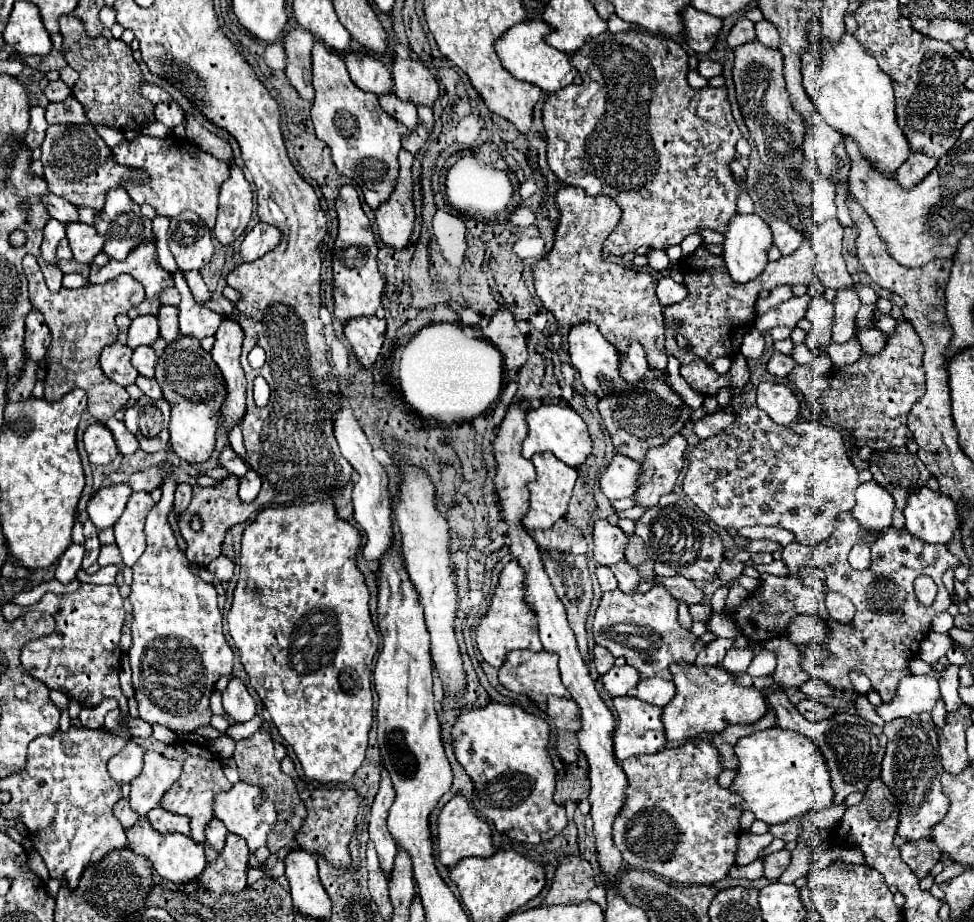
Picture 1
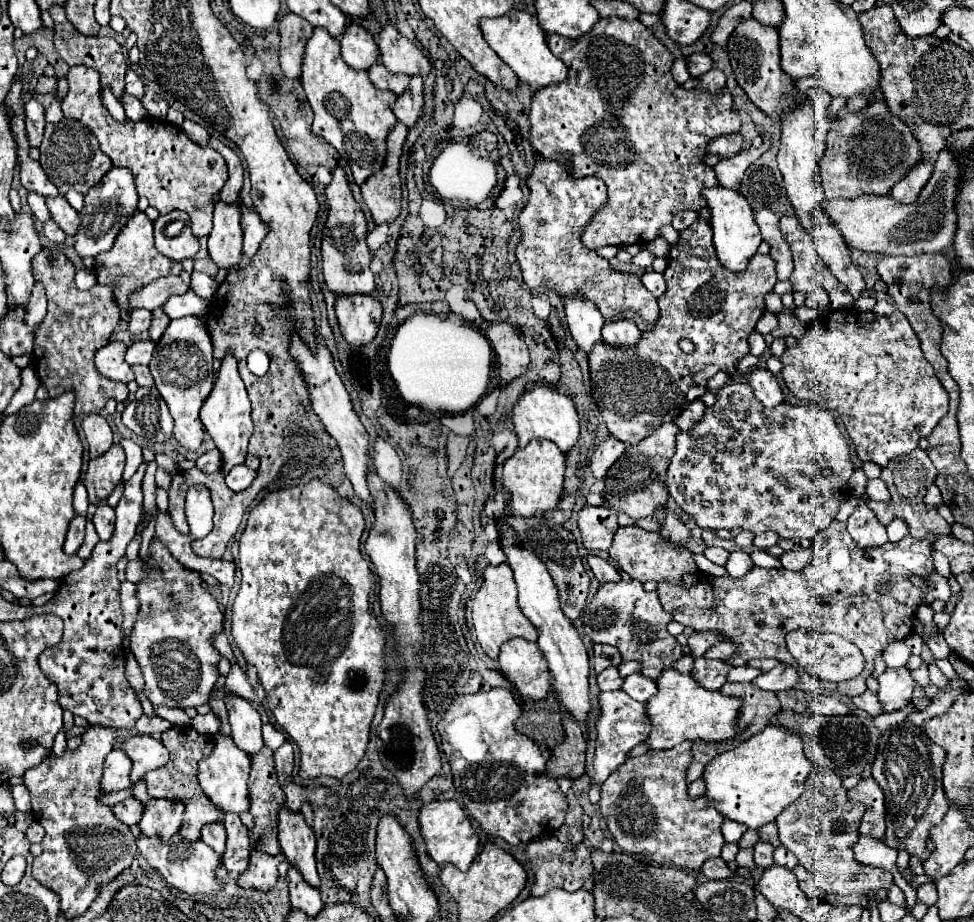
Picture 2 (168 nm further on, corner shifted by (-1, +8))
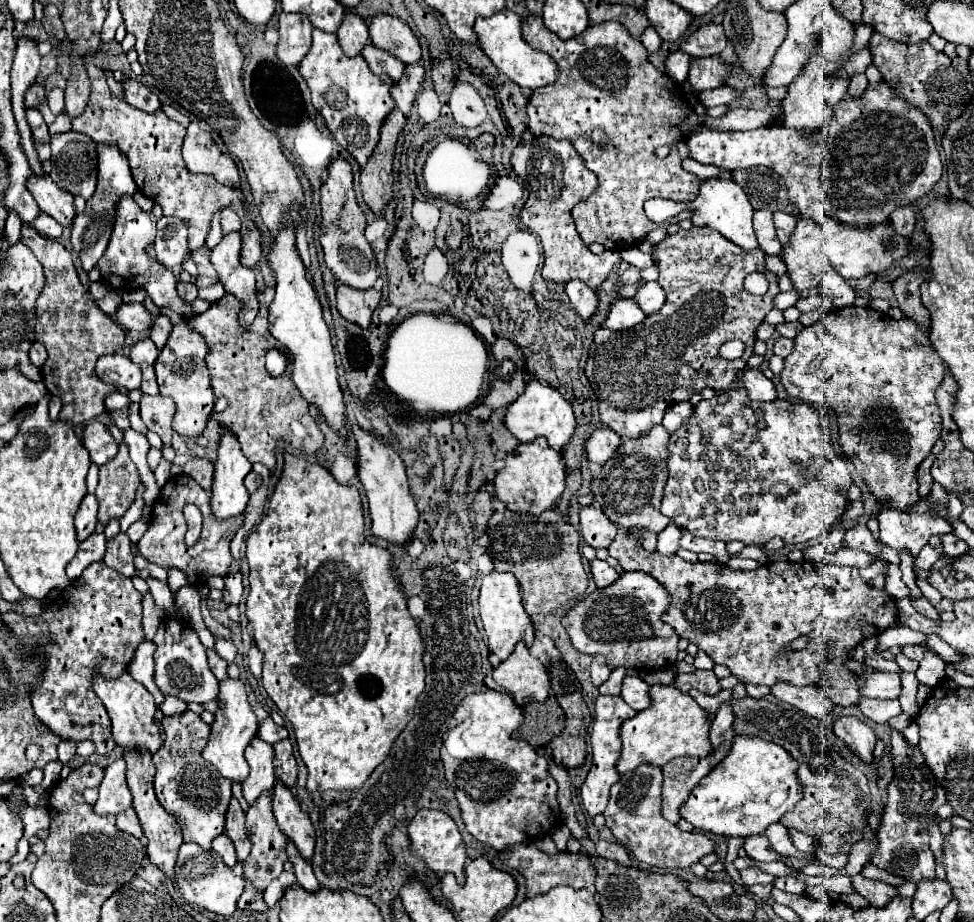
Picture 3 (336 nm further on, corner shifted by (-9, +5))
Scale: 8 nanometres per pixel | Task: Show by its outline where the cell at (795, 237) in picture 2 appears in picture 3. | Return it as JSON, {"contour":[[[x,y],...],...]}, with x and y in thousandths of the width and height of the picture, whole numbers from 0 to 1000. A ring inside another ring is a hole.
{"contour":[[[797,230],[795,232],[795,245],[797,245],[797,254],[799,254],[799,260],[803,265],[811,262],[813,254],[815,254],[815,245],[817,245],[817,236],[807,232],[807,230]]]}

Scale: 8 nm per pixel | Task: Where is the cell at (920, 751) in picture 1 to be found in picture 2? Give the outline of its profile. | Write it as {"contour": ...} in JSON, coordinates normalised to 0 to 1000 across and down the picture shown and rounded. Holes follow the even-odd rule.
{"contour":[[[924,784],[910,791],[903,799],[901,819],[895,830],[895,843],[906,854],[910,871],[908,914],[918,921],[928,921],[947,934],[955,930],[955,923],[951,921],[955,899],[963,895],[975,877],[967,854],[967,828],[969,815],[951,802],[945,789]]]}

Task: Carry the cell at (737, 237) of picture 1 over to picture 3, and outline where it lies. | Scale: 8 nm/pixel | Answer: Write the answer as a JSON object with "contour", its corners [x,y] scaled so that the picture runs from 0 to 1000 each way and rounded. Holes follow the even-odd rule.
{"contour":[[[749,193],[723,195],[721,202],[719,202],[717,215],[710,219],[710,228],[713,228],[713,234],[710,234],[713,245],[715,243],[727,245],[727,247],[739,252],[745,260],[754,262],[756,267],[760,267],[766,273],[780,269],[778,260],[774,258],[774,243],[772,243],[774,226],[770,221],[768,213],[764,210],[764,206],[756,197],[752,197]]]}

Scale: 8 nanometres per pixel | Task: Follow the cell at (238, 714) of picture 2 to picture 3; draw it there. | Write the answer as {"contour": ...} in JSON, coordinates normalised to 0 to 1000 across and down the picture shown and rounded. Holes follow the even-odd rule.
{"contour":[[[261,798],[261,805],[253,809],[253,824],[257,829],[257,839],[248,850],[248,861],[259,872],[271,857],[281,852],[281,811],[269,800]]]}

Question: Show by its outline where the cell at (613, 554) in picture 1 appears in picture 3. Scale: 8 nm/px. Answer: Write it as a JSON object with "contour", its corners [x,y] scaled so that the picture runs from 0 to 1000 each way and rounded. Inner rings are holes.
{"contour":[[[602,549],[595,553],[595,577],[608,594],[624,594],[634,579],[634,570],[630,570],[616,551]]]}

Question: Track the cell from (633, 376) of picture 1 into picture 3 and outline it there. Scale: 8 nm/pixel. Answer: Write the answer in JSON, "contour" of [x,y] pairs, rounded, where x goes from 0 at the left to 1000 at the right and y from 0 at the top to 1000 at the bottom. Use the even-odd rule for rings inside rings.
{"contour":[[[643,323],[630,328],[620,354],[626,358],[647,358],[653,351],[661,349],[661,345],[663,341],[657,336],[657,332],[649,323]]]}

